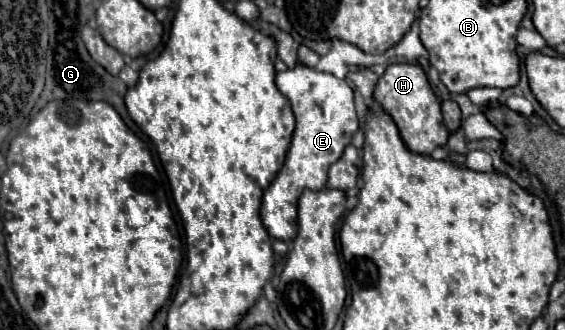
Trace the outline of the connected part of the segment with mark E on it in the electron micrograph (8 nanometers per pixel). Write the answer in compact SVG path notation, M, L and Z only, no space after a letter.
M296 65L282 73L276 73L276 87L290 101L296 129L292 137L292 145L286 155L284 167L278 171L276 179L264 191L260 217L266 231L274 239L290 241L298 233L298 217L296 203L304 189L320 191L328 181L328 167L342 157L346 145L350 145L352 135L358 131L358 115L354 109L354 91L344 81L330 73L316 71L306 65Z

